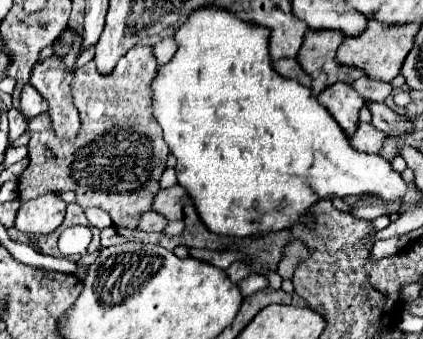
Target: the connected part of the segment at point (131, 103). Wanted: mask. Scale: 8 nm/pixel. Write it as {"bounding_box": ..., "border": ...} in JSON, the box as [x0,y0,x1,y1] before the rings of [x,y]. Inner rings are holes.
{"bounding_box":[19,45,169,227],"border":[[[135,45],[129,49],[117,63],[117,67],[109,75],[101,75],[95,69],[95,61],[89,61],[81,69],[75,71],[71,93],[73,104],[81,113],[81,131],[73,141],[61,141],[55,133],[51,133],[49,127],[49,113],[41,113],[29,121],[31,141],[29,141],[29,167],[19,177],[19,199],[27,201],[33,197],[39,197],[47,191],[75,191],[77,203],[87,207],[99,207],[107,211],[113,219],[115,227],[137,227],[143,213],[153,211],[153,199],[159,191],[159,179],[165,171],[165,161],[169,155],[169,147],[161,135],[161,125],[151,113],[151,93],[149,93],[149,81],[153,79],[157,61],[149,45]],[[45,147],[51,147],[55,153],[55,159],[49,161],[45,157]]]}

